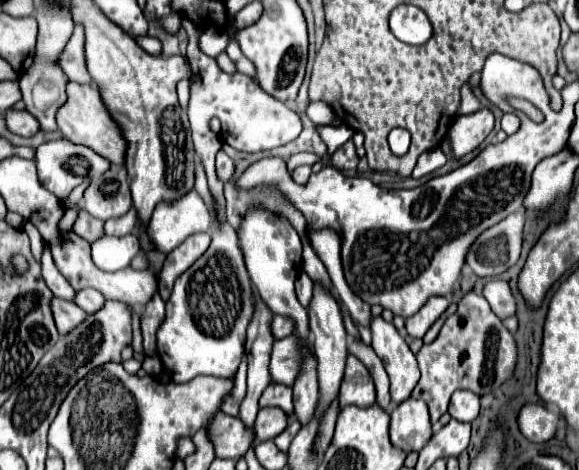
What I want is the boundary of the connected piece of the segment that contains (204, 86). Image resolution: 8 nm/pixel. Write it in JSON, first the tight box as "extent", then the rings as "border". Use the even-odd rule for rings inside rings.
{"extent":[184,20,302,208],"border":[[[186,20],[184,28],[188,32],[188,62],[192,68],[192,78],[190,78],[190,100],[188,100],[188,118],[190,118],[190,128],[192,128],[192,138],[194,138],[194,146],[196,146],[196,154],[200,158],[200,164],[204,166],[206,178],[208,178],[208,186],[212,196],[216,198],[216,202],[224,208],[224,194],[222,188],[224,184],[220,184],[220,180],[216,178],[216,170],[214,170],[214,154],[216,150],[212,150],[212,130],[208,126],[210,118],[220,118],[222,122],[222,132],[220,138],[222,142],[230,144],[236,150],[244,150],[244,152],[262,152],[262,150],[272,150],[276,146],[288,144],[294,138],[298,138],[300,130],[302,130],[302,122],[298,118],[298,114],[284,102],[272,98],[270,94],[266,94],[256,80],[252,80],[250,76],[244,74],[226,74],[218,68],[216,60],[202,54],[198,50],[198,30]]]}

